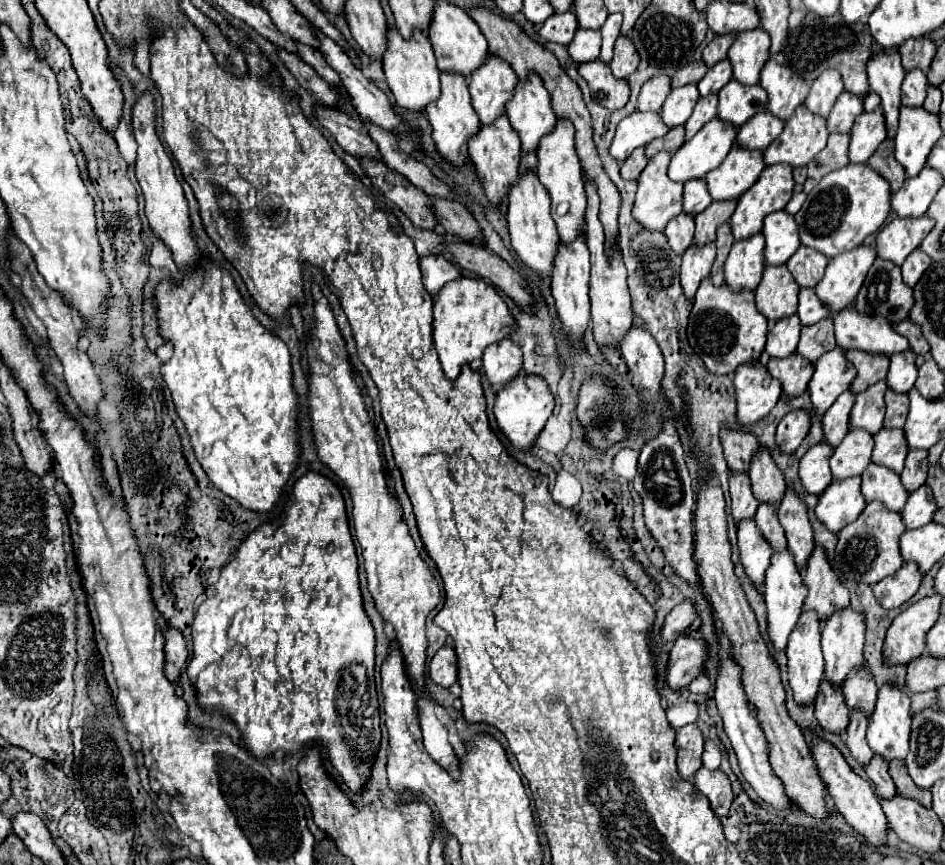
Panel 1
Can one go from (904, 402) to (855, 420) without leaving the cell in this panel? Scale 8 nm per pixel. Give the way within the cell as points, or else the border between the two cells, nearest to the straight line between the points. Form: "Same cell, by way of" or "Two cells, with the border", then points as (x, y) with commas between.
Two cells, with the border (883, 428), (886, 412), (885, 392), (886, 389), (889, 388)

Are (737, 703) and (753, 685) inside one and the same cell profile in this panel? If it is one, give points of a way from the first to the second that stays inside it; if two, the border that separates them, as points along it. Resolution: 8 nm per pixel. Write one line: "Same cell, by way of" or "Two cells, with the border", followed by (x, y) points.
Two cells, with the border (731, 653), (732, 657), (736, 660), (737, 666), (740, 666), (741, 686), (744, 688), (749, 706), (752, 706), (757, 724), (759, 724), (764, 733)

